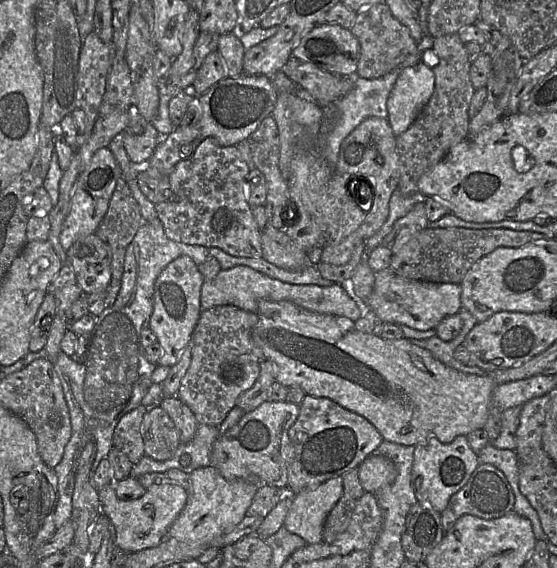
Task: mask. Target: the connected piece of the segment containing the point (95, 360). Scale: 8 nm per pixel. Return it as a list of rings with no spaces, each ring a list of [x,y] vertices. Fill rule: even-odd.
[[[158,217],[141,224],[126,251],[121,287],[116,301],[95,318],[84,360],[77,362],[61,352],[52,362],[63,388],[71,422],[71,437],[65,445],[61,461],[53,468],[58,486],[58,500],[53,512],[55,529],[71,518],[75,468],[85,444],[89,440],[96,444],[96,453],[90,468],[92,475],[100,461],[107,458],[113,448],[113,432],[119,420],[141,405],[152,384],[151,376],[158,364],[145,358],[141,345],[141,330],[152,313],[155,282],[163,269],[180,256],[190,257],[198,266],[210,258],[215,258],[222,270],[243,265],[285,283],[325,287],[333,282],[324,279],[316,267],[322,250],[323,248],[315,247],[306,251],[310,263],[300,270],[290,271],[279,268],[262,257],[236,257],[216,247],[189,245],[171,240],[165,234]]]

